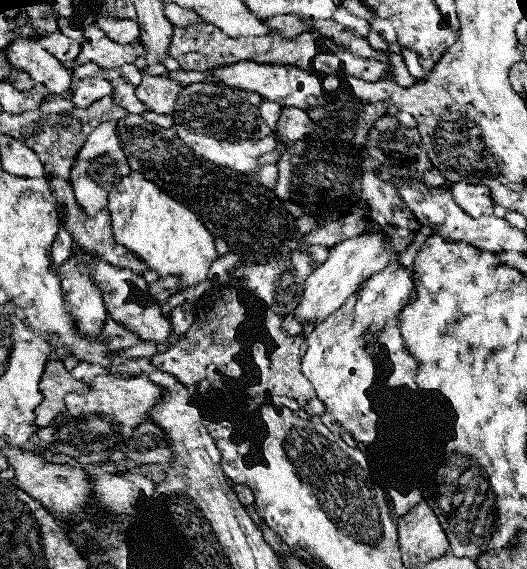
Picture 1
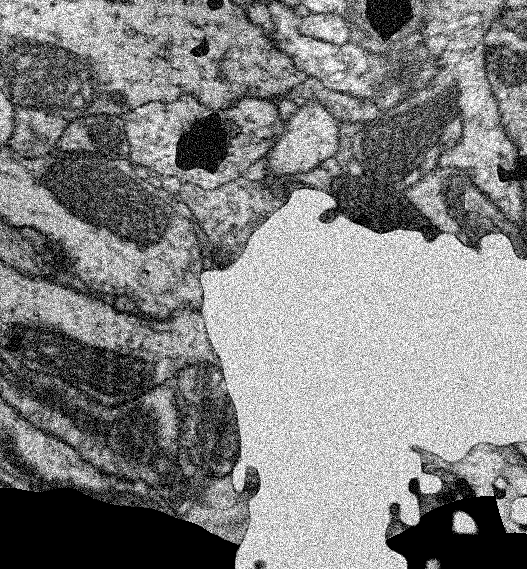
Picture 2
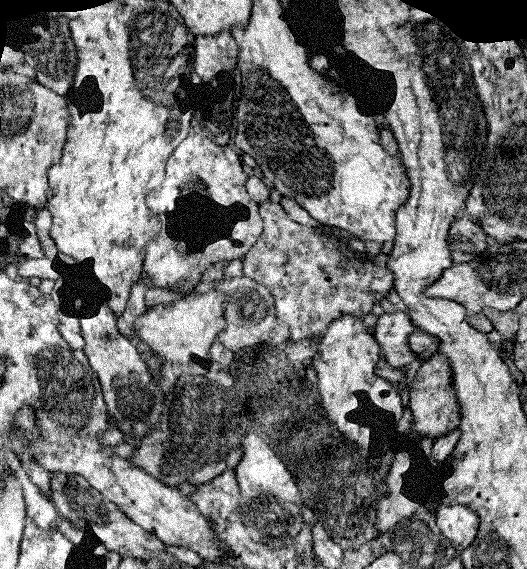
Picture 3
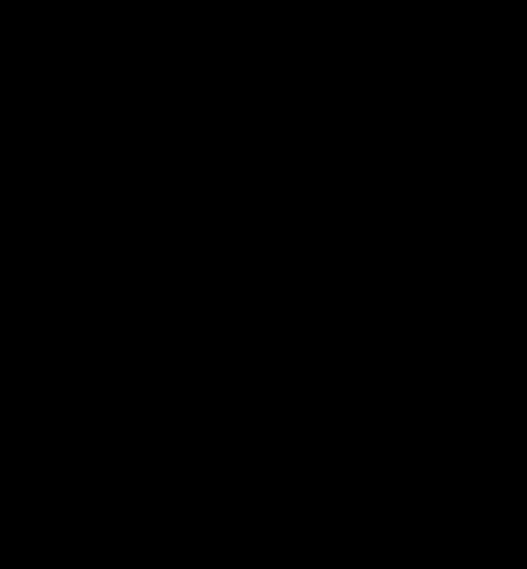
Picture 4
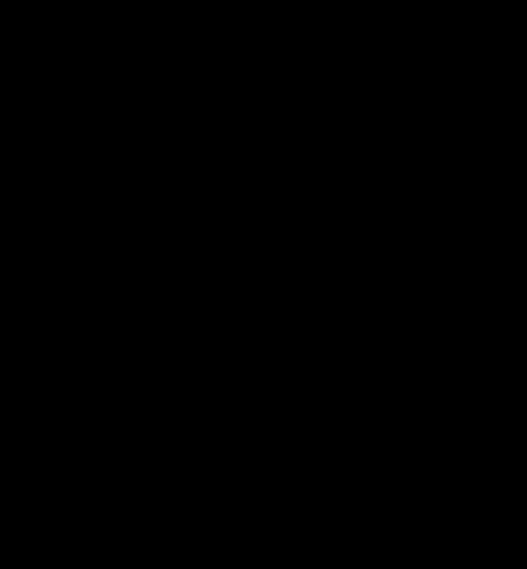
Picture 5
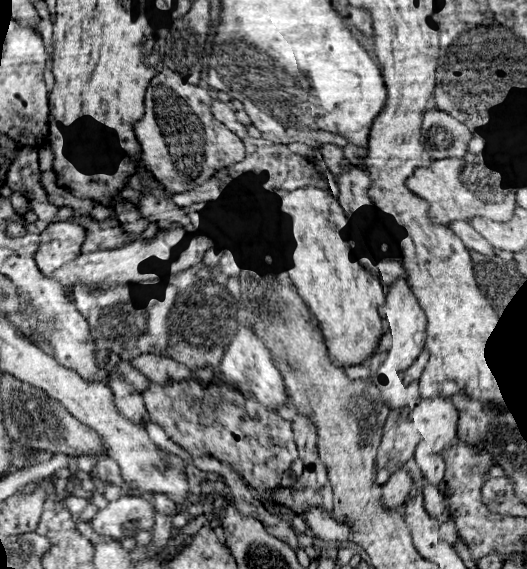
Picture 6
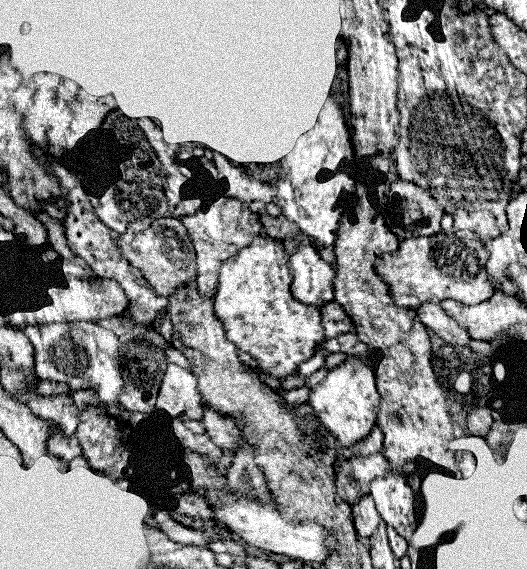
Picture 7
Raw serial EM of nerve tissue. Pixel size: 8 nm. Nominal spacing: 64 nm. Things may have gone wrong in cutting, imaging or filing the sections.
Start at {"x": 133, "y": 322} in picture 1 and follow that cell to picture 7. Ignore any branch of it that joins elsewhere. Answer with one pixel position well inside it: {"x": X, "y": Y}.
{"x": 313, "y": 277}

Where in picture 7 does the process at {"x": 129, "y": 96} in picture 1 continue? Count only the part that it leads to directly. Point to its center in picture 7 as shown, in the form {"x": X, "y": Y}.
{"x": 221, "y": 428}

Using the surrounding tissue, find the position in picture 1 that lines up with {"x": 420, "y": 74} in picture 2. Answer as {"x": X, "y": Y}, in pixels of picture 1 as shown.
{"x": 384, "y": 144}

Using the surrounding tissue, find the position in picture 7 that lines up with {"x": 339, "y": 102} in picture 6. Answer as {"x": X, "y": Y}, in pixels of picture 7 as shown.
{"x": 307, "y": 180}

